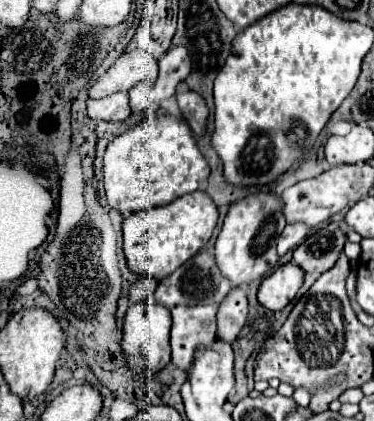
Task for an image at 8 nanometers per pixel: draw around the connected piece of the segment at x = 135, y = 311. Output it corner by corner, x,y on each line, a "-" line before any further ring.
149,294
145,300
141,300
139,304
131,306
127,310
125,316
125,326
123,326
123,340
121,340
121,348
127,360
127,366
141,374
145,370
155,370
161,372
167,362
171,360
171,348
169,348
169,328
171,328
171,314
169,310
161,308
161,304
153,304
153,296

